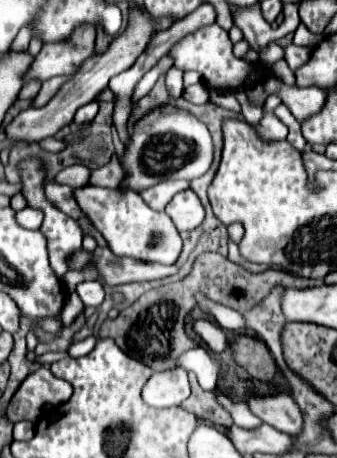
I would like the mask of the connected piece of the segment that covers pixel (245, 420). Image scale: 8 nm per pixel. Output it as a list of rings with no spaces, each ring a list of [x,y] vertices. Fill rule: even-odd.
[[[216,390],[216,394],[218,394],[222,406],[232,414],[236,426],[250,430],[250,428],[258,428],[258,424],[262,424],[262,420],[260,420],[258,416],[254,416],[246,404],[242,404],[242,402],[232,402],[230,398],[226,398],[226,396],[224,396],[222,392],[218,392],[218,390]]]

